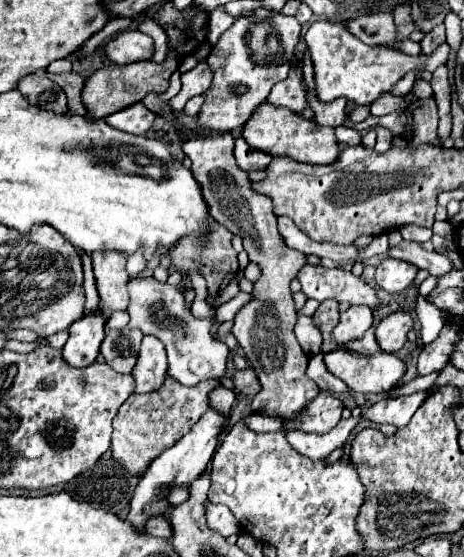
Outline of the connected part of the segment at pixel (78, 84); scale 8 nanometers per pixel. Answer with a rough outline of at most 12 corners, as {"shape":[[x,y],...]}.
{"shape":[[75,71],[49,77],[67,93],[69,113],[87,115],[83,77]]}

